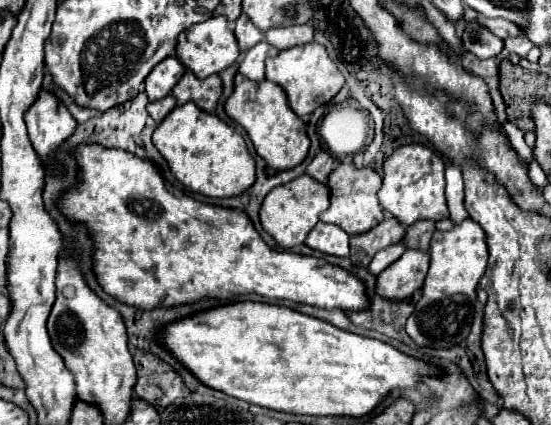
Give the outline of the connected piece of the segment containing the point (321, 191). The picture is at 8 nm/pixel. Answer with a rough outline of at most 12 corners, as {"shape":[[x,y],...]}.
{"shape":[[301,175],[263,199],[259,219],[295,247],[329,207],[329,189]]}

